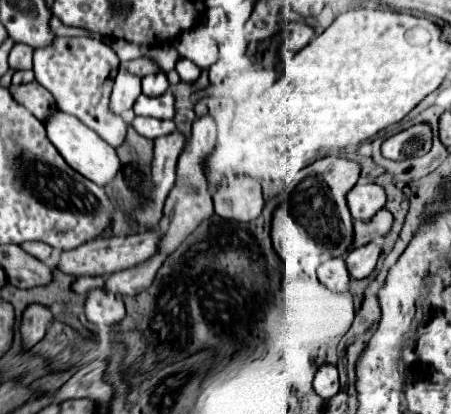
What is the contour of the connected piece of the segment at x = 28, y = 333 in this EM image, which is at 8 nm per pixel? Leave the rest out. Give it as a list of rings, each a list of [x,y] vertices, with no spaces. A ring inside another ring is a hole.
[[[40,305],[28,307],[22,315],[22,321],[20,321],[22,347],[30,349],[32,345],[36,345],[44,337],[50,321],[52,321],[52,313],[48,311],[48,307],[40,307]]]

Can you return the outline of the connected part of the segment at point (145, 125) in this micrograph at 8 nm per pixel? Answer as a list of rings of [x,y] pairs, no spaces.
[[[134,117],[132,127],[148,139],[158,139],[162,135],[170,135],[170,133],[176,131],[174,121],[160,121],[160,119],[154,119],[154,117]]]

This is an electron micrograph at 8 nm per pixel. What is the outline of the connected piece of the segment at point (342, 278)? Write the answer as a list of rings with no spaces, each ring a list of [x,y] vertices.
[[[332,259],[318,267],[316,271],[322,285],[326,285],[330,291],[344,291],[348,285],[348,271],[344,267],[344,259]]]

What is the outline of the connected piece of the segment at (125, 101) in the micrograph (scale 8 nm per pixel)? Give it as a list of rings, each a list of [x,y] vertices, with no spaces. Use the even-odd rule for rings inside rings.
[[[120,69],[116,83],[114,83],[114,91],[112,91],[112,111],[114,113],[126,113],[132,109],[136,97],[142,93],[142,85],[140,85],[140,77]]]

